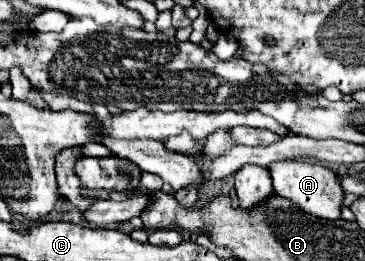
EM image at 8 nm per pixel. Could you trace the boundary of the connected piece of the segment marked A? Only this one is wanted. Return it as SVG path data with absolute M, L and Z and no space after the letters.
M279 161L279 163L271 163L269 171L273 177L275 193L293 201L295 207L299 207L301 211L321 219L341 217L341 205L343 205L345 193L341 191L341 183L337 183L339 177L327 167L321 167L319 163L309 163L309 161Z

